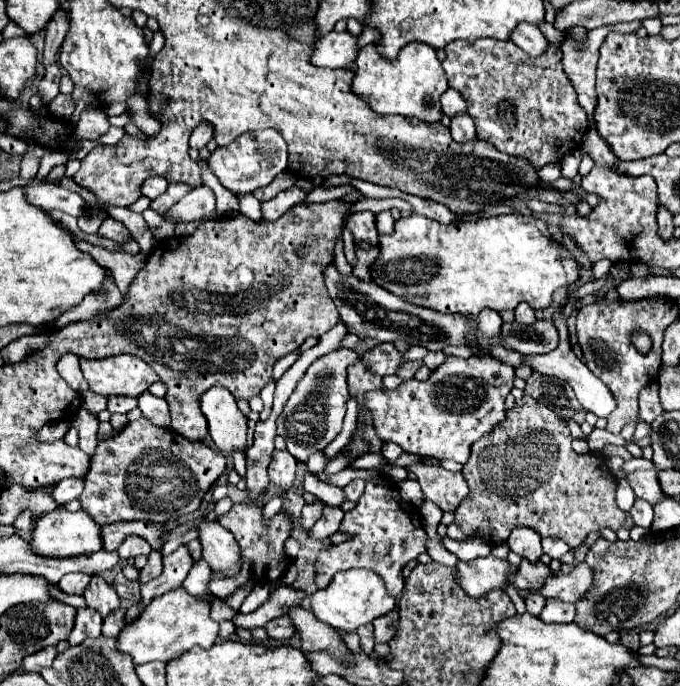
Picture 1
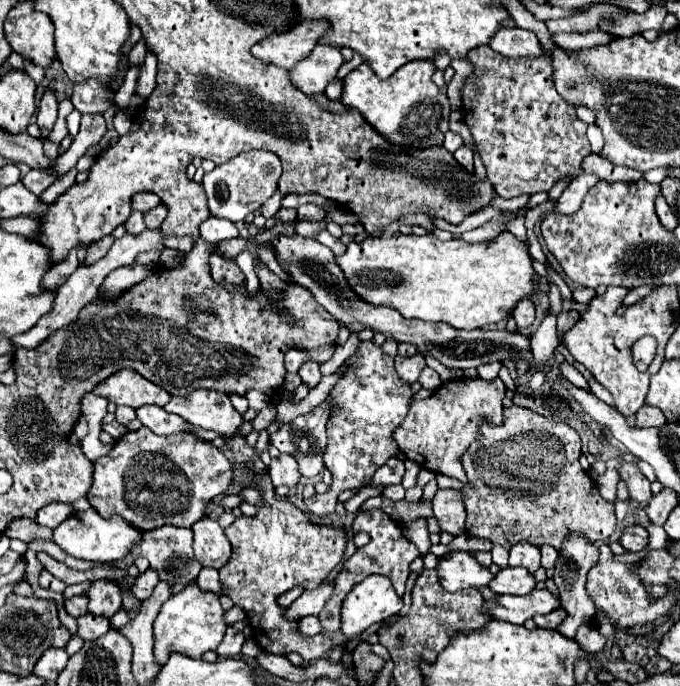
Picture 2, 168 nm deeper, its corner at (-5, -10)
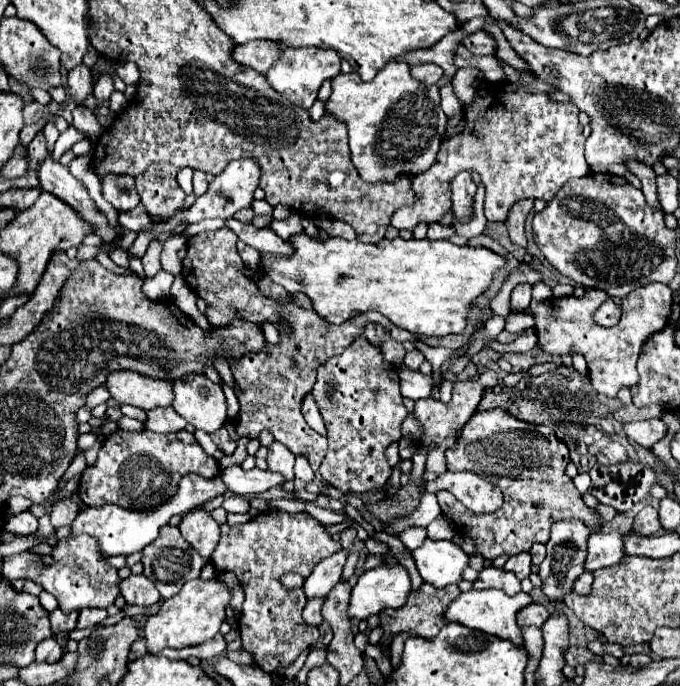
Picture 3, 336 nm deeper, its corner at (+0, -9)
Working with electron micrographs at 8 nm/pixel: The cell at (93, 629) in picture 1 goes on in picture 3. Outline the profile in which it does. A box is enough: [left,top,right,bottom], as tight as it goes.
[77,608,107,628]

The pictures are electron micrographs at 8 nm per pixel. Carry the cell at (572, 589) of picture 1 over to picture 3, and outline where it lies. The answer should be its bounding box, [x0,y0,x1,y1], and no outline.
[445,590,533,642]

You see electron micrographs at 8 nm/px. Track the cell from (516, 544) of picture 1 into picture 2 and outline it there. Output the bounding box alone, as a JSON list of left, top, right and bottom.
[510,543,540,573]

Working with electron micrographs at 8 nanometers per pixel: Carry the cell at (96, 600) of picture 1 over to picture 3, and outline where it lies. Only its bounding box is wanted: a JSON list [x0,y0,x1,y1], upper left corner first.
[3,534,121,612]

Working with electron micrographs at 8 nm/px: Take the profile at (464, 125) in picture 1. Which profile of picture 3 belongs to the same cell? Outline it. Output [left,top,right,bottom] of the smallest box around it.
[451,172,477,222]

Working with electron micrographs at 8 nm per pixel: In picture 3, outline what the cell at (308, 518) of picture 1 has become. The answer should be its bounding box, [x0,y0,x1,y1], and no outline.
[313,336,405,494]

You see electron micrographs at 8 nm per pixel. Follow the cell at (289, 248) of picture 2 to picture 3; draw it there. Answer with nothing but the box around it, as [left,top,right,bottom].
[225,218,293,256]

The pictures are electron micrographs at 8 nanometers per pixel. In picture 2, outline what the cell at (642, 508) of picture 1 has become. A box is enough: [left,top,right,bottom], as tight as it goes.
[620,525,648,551]

